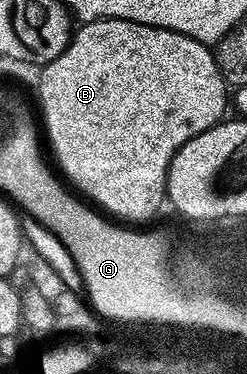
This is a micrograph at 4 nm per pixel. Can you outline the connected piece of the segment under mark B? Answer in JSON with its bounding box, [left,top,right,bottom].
[38,20,230,222]

